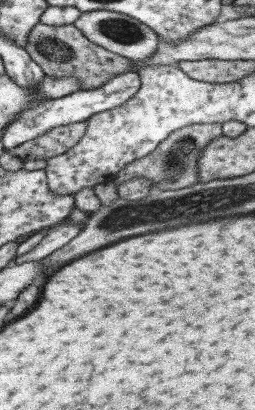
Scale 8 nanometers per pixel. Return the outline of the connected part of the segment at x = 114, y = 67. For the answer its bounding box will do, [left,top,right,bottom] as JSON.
[24,23,131,90]

